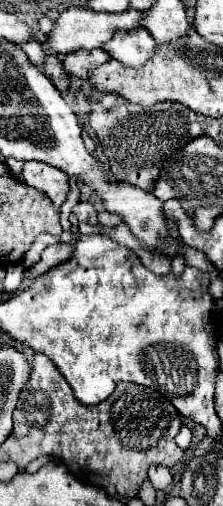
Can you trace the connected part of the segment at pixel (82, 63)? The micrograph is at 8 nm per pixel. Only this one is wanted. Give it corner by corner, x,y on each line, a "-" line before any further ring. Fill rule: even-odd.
81,49
81,51
65,55
63,65
69,67
69,71
73,75
83,79
83,77
87,77
91,65
103,65
107,59
111,59
111,57
107,53
103,53
103,49

